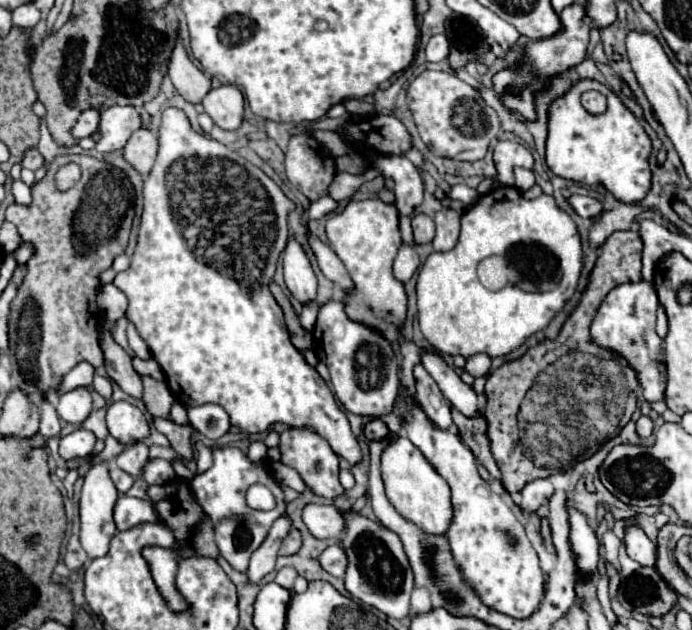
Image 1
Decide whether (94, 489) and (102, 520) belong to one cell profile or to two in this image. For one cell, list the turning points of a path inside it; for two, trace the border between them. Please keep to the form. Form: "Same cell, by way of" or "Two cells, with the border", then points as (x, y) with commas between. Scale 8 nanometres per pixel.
Same cell, by way of (99, 506)

